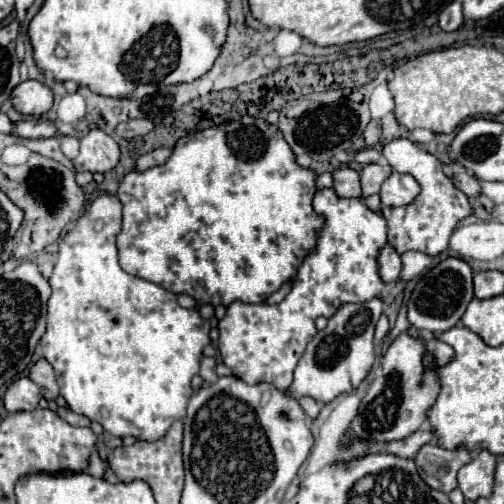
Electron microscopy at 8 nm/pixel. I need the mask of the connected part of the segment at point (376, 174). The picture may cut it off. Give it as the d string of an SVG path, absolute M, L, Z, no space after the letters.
M370 163L364 167L364 171L360 173L360 183L362 183L362 197L374 195L380 191L382 181L392 173L392 169L388 165L382 163Z

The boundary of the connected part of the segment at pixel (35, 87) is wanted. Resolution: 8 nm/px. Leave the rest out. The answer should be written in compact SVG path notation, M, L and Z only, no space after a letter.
M22 81L12 89L10 103L22 115L40 117L52 107L52 91L40 81Z

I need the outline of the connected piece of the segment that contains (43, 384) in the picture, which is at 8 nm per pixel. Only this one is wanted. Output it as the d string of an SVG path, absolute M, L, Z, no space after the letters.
M40 359L34 363L34 367L30 369L30 379L42 389L42 395L46 401L50 401L50 399L54 401L60 395L54 369L50 367L50 363L46 359Z

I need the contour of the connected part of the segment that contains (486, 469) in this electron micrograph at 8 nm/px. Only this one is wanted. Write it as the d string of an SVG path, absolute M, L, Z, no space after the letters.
M480 451L458 471L458 487L464 499L476 501L480 497L490 497L494 487L494 467L496 457L488 451Z

